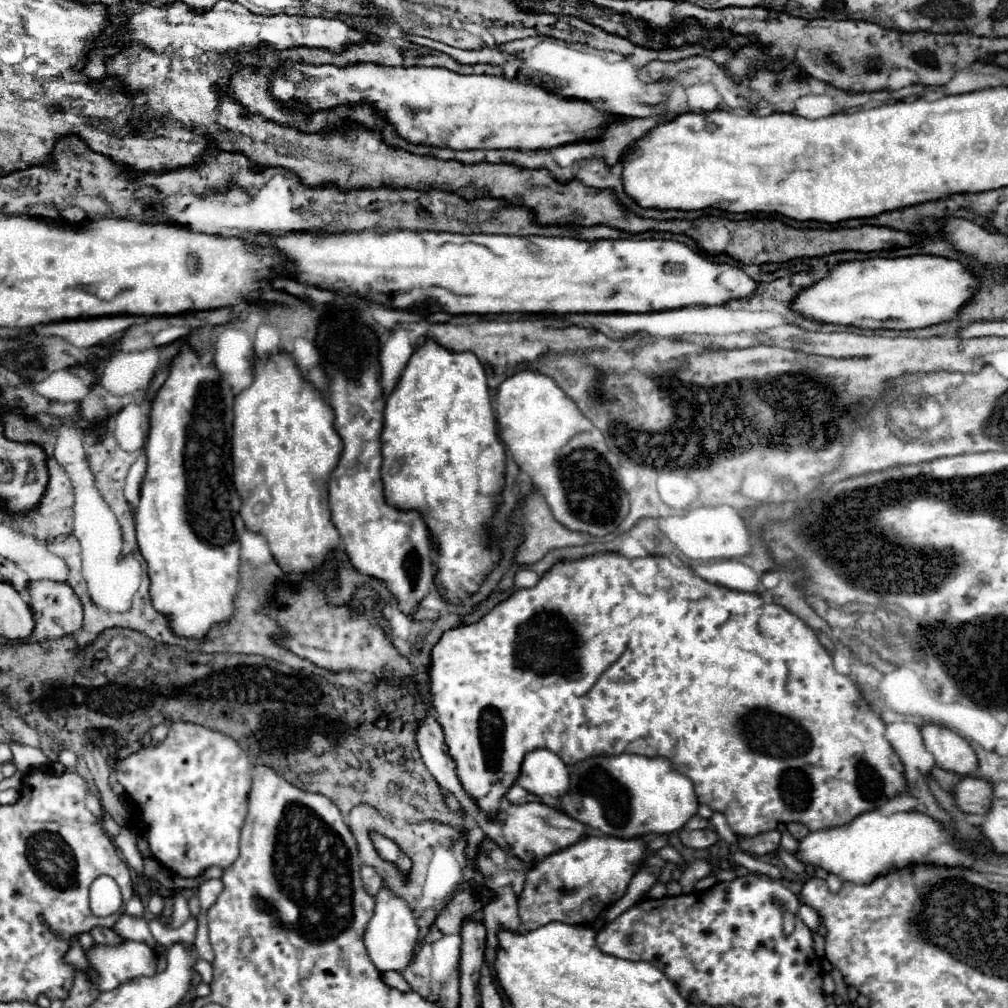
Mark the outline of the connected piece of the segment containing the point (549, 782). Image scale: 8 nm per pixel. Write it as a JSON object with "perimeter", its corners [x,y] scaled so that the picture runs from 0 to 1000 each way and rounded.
{"perimeter":[[[528,744],[518,756],[514,778],[532,790],[558,790],[563,784],[563,762],[546,744]]]}

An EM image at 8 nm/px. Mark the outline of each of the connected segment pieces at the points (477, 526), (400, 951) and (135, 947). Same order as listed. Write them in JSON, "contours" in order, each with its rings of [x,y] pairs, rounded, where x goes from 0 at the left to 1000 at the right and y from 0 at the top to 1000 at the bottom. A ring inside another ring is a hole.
{"contours":[[[[425,337],[417,343],[413,343],[411,351],[407,353],[403,365],[399,367],[397,375],[395,375],[395,381],[393,385],[385,391],[383,395],[383,407],[381,407],[381,427],[379,427],[379,452],[381,452],[381,458],[379,458],[379,476],[381,476],[381,484],[383,484],[383,496],[395,504],[411,504],[415,506],[433,540],[435,540],[435,550],[431,550],[431,560],[433,560],[433,579],[435,583],[438,583],[440,587],[440,593],[448,595],[448,597],[456,597],[458,593],[462,593],[464,589],[472,587],[474,581],[478,579],[478,575],[482,573],[482,569],[490,563],[490,560],[496,556],[496,548],[492,544],[484,546],[480,536],[482,536],[482,528],[480,528],[480,518],[488,512],[490,504],[492,504],[492,498],[494,498],[494,488],[498,486],[498,480],[500,480],[500,440],[496,438],[494,435],[494,429],[492,429],[492,413],[490,413],[490,407],[488,407],[488,391],[486,391],[486,385],[482,381],[482,369],[476,361],[476,357],[472,355],[472,351],[468,349],[448,349],[440,343],[437,343],[435,339],[431,337]],[[395,460],[395,466],[389,470],[387,466]]],[[[379,879],[377,885],[373,887],[371,909],[361,927],[361,937],[367,946],[367,952],[371,954],[371,958],[377,964],[401,962],[407,956],[407,948],[413,938],[413,931],[415,931],[415,917],[413,917],[411,905],[407,903],[407,899],[403,899],[401,891],[393,889],[385,879]]],[[[123,933],[119,937],[93,937],[83,944],[89,962],[95,966],[89,970],[99,984],[113,982],[117,976],[155,966],[155,944],[143,937],[133,933]]]]}

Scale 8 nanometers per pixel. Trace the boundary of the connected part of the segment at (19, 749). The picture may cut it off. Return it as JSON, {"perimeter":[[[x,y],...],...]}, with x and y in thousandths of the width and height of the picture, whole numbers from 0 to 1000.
{"perimeter":[[[12,736],[10,738],[10,744],[12,744],[12,750],[14,750],[14,758],[20,766],[28,766],[32,762],[38,762],[38,760],[52,760],[50,752],[40,744],[40,742],[32,742],[32,740],[24,740],[24,738],[18,738],[18,736]]]}

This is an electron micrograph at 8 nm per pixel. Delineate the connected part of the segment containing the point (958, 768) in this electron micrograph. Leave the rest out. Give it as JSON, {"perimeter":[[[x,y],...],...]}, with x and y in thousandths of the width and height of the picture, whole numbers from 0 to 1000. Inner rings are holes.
{"perimeter":[[[917,718],[913,722],[919,744],[927,750],[929,758],[937,764],[950,766],[954,770],[964,770],[970,754],[964,740],[946,724],[933,718]]]}

